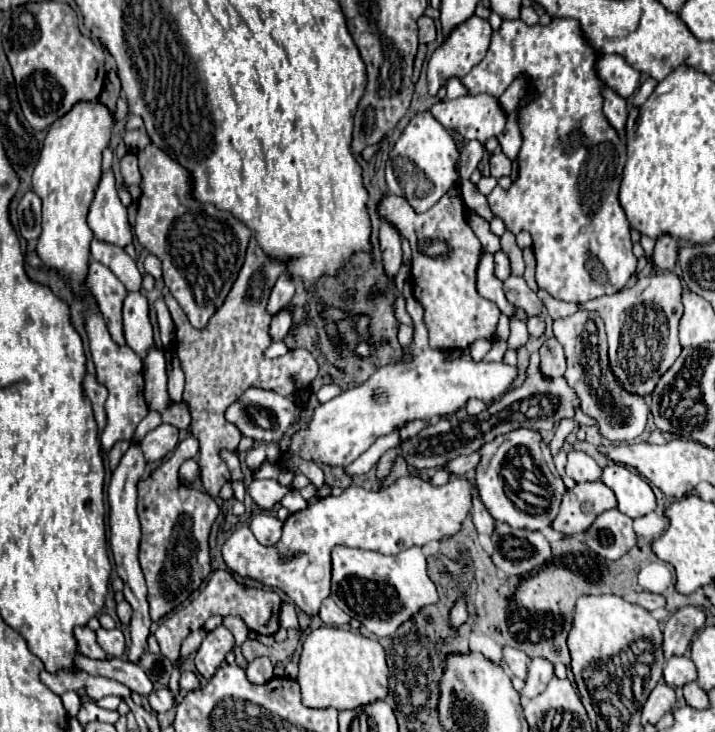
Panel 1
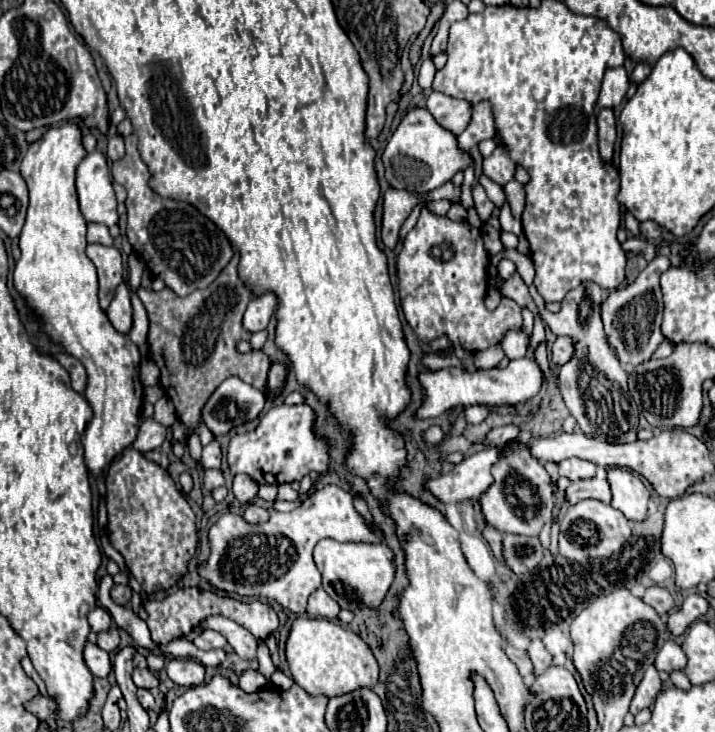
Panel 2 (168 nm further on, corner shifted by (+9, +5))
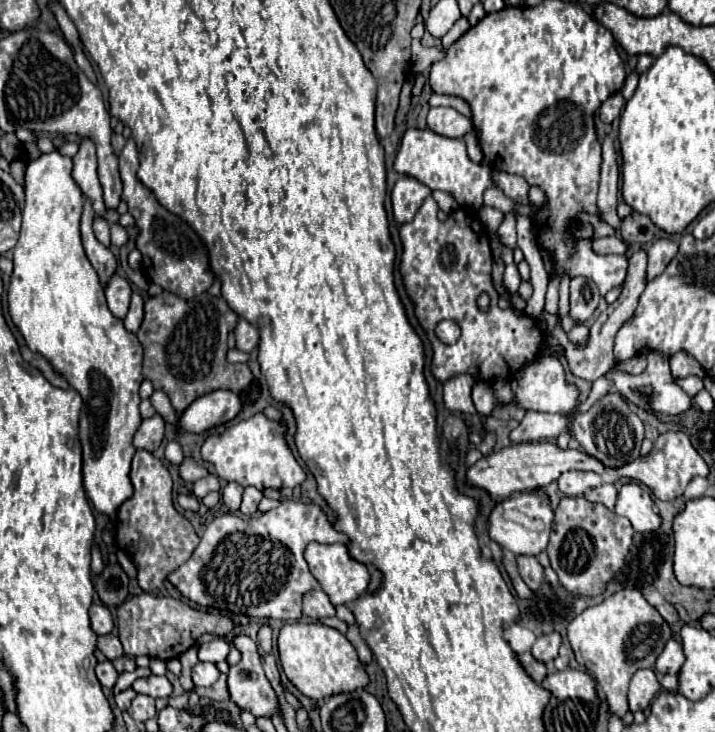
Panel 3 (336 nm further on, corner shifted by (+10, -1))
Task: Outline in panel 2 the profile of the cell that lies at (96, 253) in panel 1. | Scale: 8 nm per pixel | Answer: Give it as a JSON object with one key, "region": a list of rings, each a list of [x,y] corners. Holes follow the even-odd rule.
{"region":[[[88,224],[88,242],[112,246],[112,236],[104,224]]]}

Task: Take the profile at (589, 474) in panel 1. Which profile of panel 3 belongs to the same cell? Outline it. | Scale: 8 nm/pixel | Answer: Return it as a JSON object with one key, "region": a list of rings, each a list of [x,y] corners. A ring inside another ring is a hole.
{"region":[[[571,470],[571,472],[563,472],[559,476],[559,490],[563,494],[567,494],[567,496],[579,496],[585,490],[597,488],[601,484],[603,484],[603,480],[595,472],[577,472],[577,470]]]}

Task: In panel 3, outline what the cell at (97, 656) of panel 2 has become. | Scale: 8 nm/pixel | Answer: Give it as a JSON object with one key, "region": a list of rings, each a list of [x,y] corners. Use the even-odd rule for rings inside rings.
{"region":[[[111,662],[97,664],[95,674],[97,674],[99,682],[101,682],[103,686],[107,686],[107,688],[113,688],[113,686],[115,686],[115,682],[117,682],[117,676],[119,676],[119,674],[117,674],[117,670],[113,668],[113,664],[111,664]]]}

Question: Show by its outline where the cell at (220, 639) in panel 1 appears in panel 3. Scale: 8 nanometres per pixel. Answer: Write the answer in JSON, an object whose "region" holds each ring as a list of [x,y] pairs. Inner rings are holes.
{"region":[[[215,638],[215,640],[199,646],[199,660],[201,662],[217,664],[217,662],[225,660],[227,654],[229,654],[229,644],[223,638]]]}

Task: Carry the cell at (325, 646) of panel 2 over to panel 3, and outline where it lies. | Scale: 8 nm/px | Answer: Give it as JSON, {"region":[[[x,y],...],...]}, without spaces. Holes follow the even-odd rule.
{"region":[[[289,622],[279,632],[279,660],[285,676],[297,690],[313,700],[329,698],[341,692],[353,692],[369,684],[367,672],[357,658],[353,644],[335,628],[315,622]]]}

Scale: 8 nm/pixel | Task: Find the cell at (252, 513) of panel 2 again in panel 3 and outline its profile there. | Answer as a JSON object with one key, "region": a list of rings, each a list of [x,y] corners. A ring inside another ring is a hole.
{"region":[[[247,488],[243,494],[243,502],[241,502],[241,514],[245,516],[253,516],[257,512],[257,504],[261,500],[261,492],[257,488]]]}

